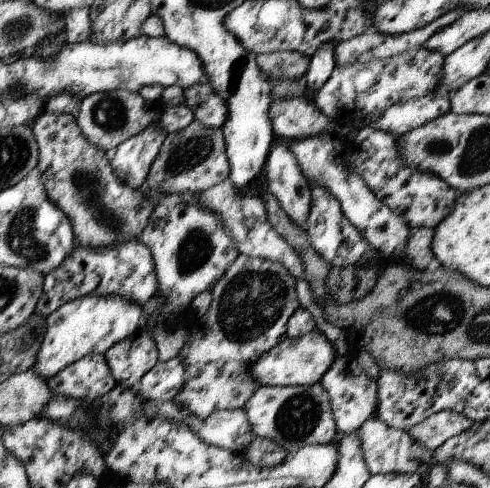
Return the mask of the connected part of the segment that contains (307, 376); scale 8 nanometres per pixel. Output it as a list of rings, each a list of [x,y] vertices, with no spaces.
[[[316,328],[302,337],[285,337],[277,346],[261,355],[249,368],[259,387],[305,386],[318,383],[335,361],[336,354],[325,334]]]

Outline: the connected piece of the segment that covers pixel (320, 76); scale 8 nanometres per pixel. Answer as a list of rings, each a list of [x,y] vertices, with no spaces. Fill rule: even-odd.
[[[323,43],[309,58],[309,68],[304,77],[307,89],[312,92],[322,87],[336,66],[335,46],[332,43]]]

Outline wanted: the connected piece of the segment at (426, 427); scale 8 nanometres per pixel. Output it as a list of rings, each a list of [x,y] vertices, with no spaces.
[[[444,410],[432,414],[426,420],[411,427],[407,434],[414,442],[422,444],[424,447],[427,447],[428,451],[433,452],[446,440],[469,430],[474,423],[473,420],[462,414]]]

